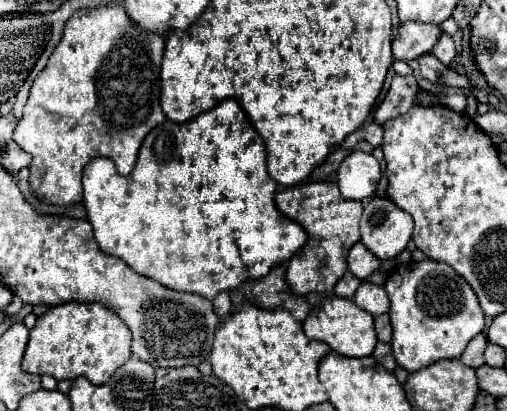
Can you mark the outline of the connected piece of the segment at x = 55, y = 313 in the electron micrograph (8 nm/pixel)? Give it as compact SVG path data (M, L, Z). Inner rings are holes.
M63 303L43 313L29 333L23 369L27 373L51 375L57 381L87 377L93 385L103 385L131 357L131 331L99 303Z

